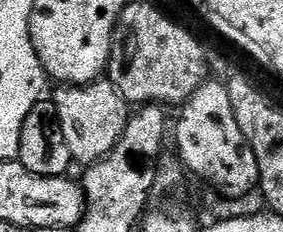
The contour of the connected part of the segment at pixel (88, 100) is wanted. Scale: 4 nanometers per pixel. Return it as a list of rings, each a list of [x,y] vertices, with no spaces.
[[[98,79],[92,83],[58,86],[52,103],[57,109],[61,133],[65,133],[65,142],[69,144],[72,160],[90,165],[104,159],[121,141],[121,133],[129,118],[129,104],[107,79]]]

